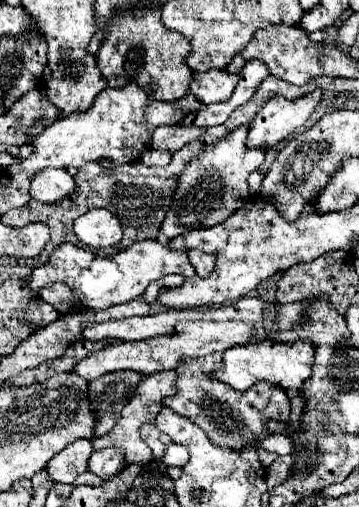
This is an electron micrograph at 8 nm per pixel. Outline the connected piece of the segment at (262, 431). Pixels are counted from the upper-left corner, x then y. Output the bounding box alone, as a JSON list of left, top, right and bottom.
[163,354,289,468]

